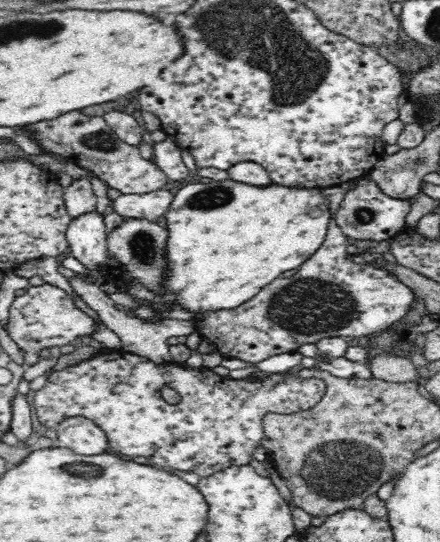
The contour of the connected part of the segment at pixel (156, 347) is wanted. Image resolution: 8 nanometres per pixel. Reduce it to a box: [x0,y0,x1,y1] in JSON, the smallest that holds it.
[67,277,197,362]

